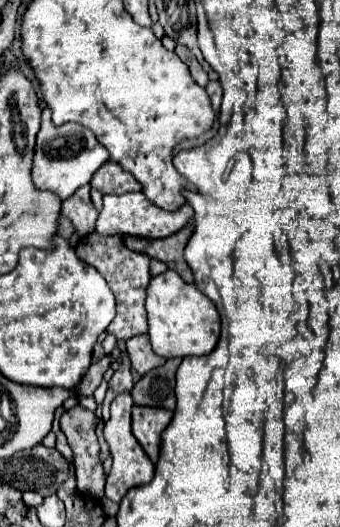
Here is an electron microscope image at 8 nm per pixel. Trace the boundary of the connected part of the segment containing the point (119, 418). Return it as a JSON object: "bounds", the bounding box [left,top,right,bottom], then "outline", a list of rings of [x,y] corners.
{"bounds":[103,391,155,503],"outline":[[[129,391],[119,393],[111,403],[111,419],[105,423],[105,429],[103,429],[105,439],[111,447],[111,455],[113,455],[113,467],[107,477],[105,497],[109,497],[115,503],[119,503],[129,489],[149,483],[155,475],[155,465],[151,463],[151,459],[145,455],[145,451],[141,449],[141,445],[137,443],[137,439],[131,433],[131,409],[133,409],[131,393]]]}

